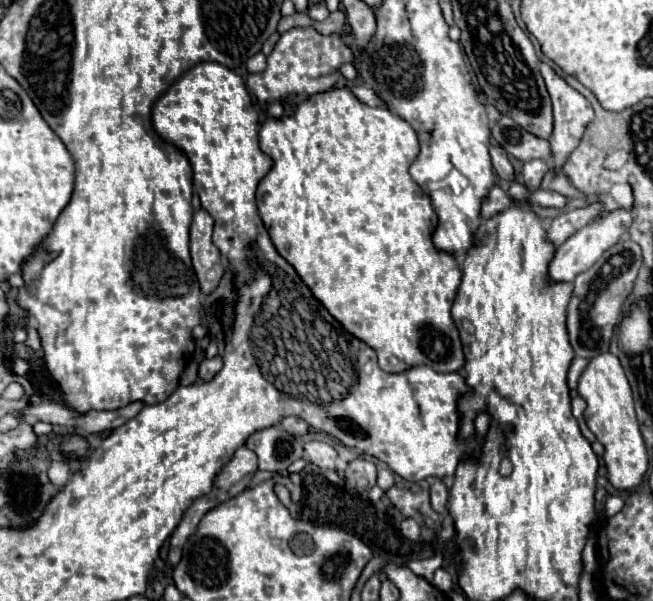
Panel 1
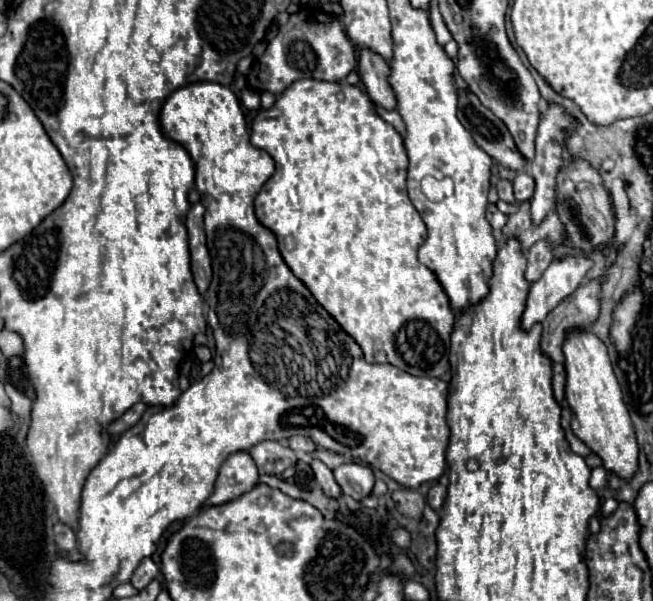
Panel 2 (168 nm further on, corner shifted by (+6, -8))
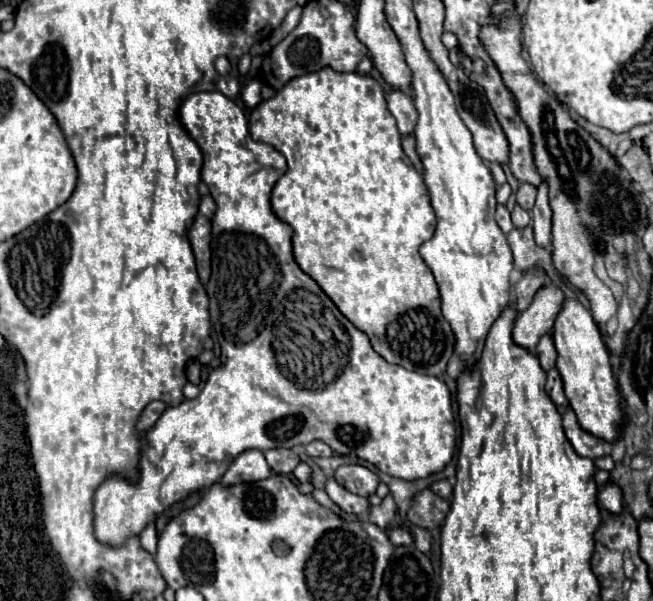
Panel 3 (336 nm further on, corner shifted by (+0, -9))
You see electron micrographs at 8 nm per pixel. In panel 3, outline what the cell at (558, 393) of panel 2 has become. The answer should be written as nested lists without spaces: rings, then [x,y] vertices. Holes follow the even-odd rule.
[[[552,368],[548,372],[548,382],[546,382],[546,392],[550,396],[550,400],[556,404],[556,406],[568,406],[568,400],[564,396],[564,388],[562,388],[562,378],[558,374],[556,368]]]

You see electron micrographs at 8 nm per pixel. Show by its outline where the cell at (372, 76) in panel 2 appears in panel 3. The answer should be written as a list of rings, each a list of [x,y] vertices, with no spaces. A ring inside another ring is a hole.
[[[392,90],[388,94],[388,108],[392,112],[392,116],[396,118],[398,130],[402,136],[410,136],[414,132],[416,120],[418,120],[418,112],[414,108],[414,102],[410,96],[406,96],[404,92]]]

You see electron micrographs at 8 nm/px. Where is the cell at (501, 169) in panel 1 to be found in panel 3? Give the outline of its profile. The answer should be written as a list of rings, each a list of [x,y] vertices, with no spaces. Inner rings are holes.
[[[512,194],[510,200],[506,202],[506,208],[508,208],[510,214],[512,214],[512,224],[514,224],[514,228],[526,228],[526,226],[530,226],[530,214],[516,204],[514,194]]]

